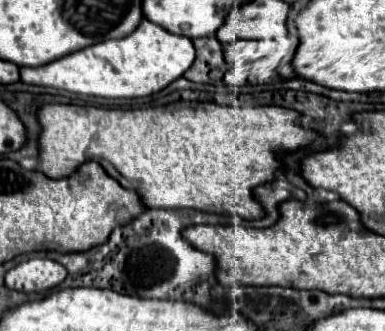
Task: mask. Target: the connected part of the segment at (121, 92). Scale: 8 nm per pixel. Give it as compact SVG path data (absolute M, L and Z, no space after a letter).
M143 20L135 32L119 40L105 40L59 60L37 68L21 68L21 82L37 86L53 86L75 94L101 96L101 98L139 98L163 90L189 70L195 60L195 46L191 38L177 36Z

